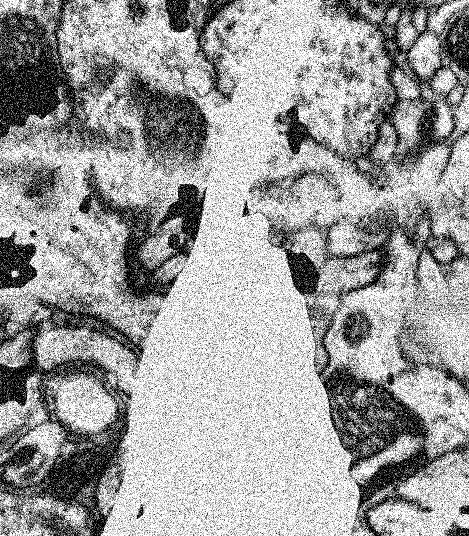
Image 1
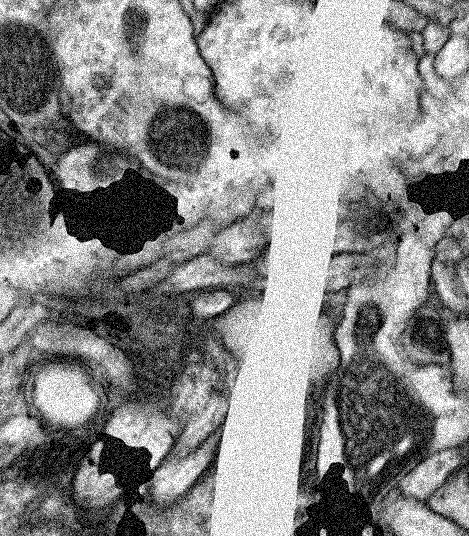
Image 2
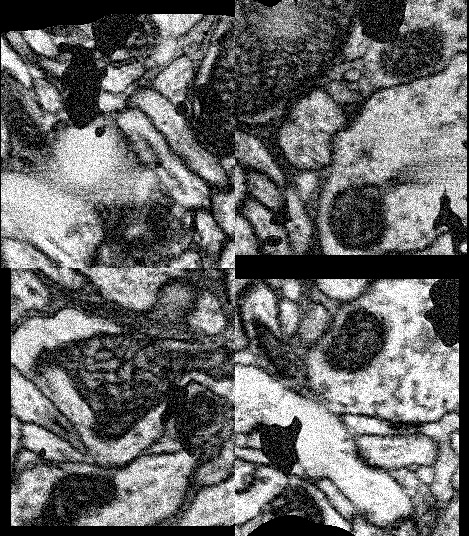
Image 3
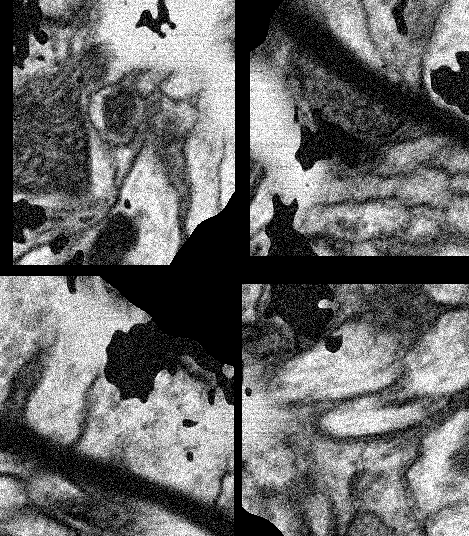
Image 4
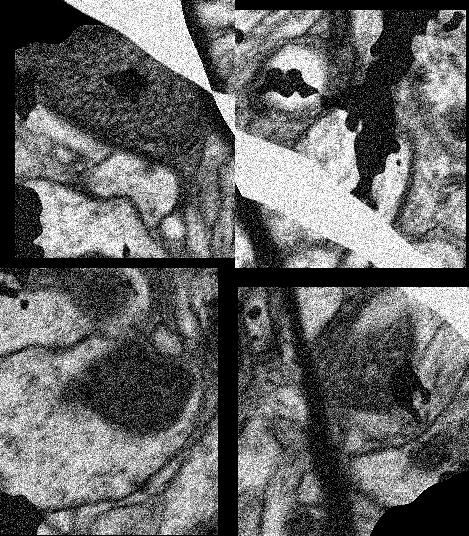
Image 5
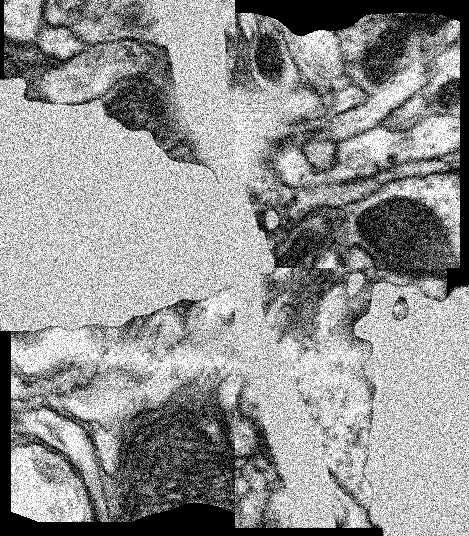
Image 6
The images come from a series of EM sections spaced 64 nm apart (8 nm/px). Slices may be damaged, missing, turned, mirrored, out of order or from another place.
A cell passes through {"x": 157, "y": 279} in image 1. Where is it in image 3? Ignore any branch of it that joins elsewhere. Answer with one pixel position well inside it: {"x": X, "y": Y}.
{"x": 179, "y": 185}

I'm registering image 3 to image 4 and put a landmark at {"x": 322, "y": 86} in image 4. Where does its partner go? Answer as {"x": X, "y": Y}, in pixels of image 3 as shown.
{"x": 234, "y": 54}

